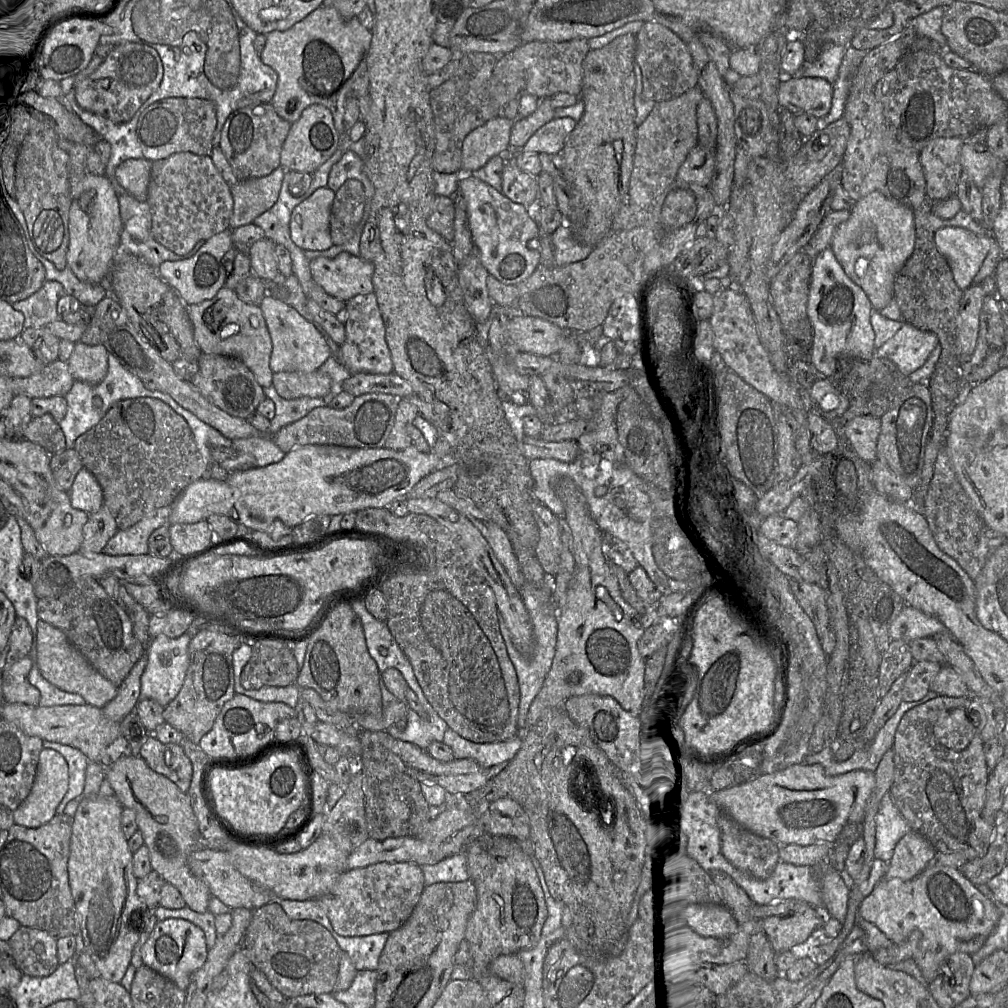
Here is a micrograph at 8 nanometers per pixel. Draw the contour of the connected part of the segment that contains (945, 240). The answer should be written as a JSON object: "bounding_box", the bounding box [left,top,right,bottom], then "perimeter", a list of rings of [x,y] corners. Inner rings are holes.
{"bounding_box":[934,227,998,290],"perimeter":[[[960,227],[941,228],[936,231],[934,240],[961,290],[973,284],[991,247],[998,245],[994,236],[980,236]]]}

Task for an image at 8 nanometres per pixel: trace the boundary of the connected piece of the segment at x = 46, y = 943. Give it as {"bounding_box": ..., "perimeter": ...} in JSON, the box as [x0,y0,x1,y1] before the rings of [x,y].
{"bounding_box":[7,926,59,977],"perimeter":[[[20,926],[7,942],[23,975],[47,977],[59,966],[57,938],[46,931]]]}

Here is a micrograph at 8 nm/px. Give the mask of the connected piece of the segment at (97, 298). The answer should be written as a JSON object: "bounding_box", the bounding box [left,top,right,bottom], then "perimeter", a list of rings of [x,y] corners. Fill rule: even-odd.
{"bounding_box":[42,257,111,308],"perimeter":[[[42,257],[42,262],[45,265],[46,279],[61,283],[65,293],[74,296],[83,307],[94,308],[103,298],[111,294],[106,282],[98,284],[83,282],[68,265],[63,270],[58,270],[45,257]]]}

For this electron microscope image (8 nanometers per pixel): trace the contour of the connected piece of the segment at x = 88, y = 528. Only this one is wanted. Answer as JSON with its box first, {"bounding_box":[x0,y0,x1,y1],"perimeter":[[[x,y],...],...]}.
{"bounding_box":[79,506,118,555],"perimeter":[[[106,506],[90,514],[90,518],[83,527],[83,541],[79,553],[83,555],[97,555],[101,553],[107,542],[118,532],[115,518]]]}

